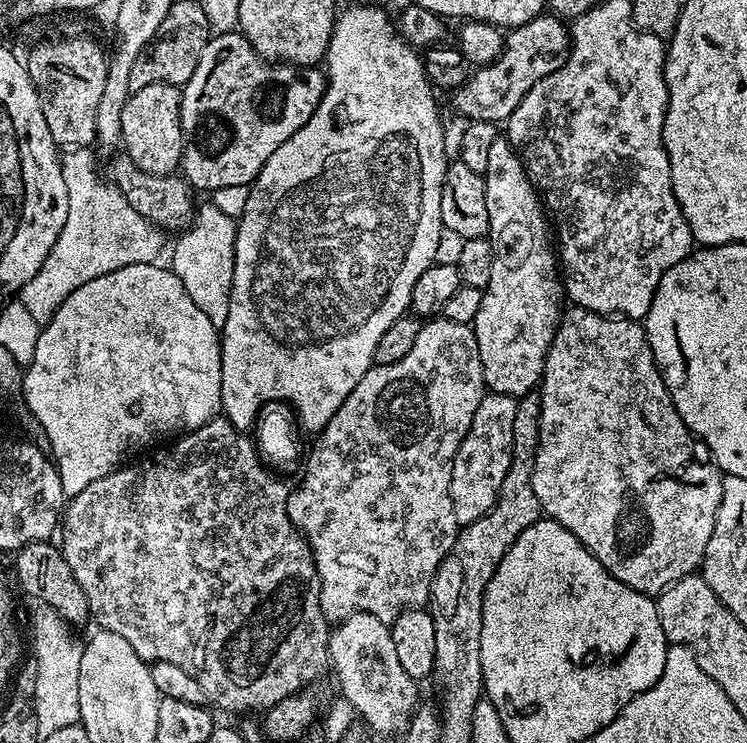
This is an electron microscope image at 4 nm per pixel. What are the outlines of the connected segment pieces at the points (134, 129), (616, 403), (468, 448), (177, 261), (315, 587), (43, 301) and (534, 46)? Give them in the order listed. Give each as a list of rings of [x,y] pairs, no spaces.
[[[151,84],[132,92],[122,106],[121,145],[135,166],[148,174],[170,176],[179,169],[184,153],[184,132],[180,128],[181,89],[174,84]]]
[[[569,307],[561,315],[560,325],[552,339],[552,345],[546,358],[544,378],[538,385],[540,394],[540,441],[538,442],[538,454],[534,462],[534,494],[538,494],[543,515],[549,520],[555,520],[598,562],[602,562],[604,569],[618,582],[630,586],[639,592],[659,594],[669,588],[674,582],[678,582],[684,576],[693,575],[703,565],[706,554],[706,542],[710,542],[710,534],[714,530],[714,518],[718,514],[718,506],[722,502],[722,482],[724,476],[719,468],[711,463],[699,464],[692,460],[692,448],[688,445],[690,433],[674,402],[668,393],[668,387],[660,377],[658,366],[654,362],[654,354],[648,345],[648,336],[643,327],[637,321],[616,316],[599,316],[597,312],[591,312],[585,308]]]
[[[488,392],[482,398],[482,402],[478,402],[474,422],[470,422],[470,430],[466,430],[466,438],[462,438],[462,446],[458,446],[458,454],[454,454],[450,474],[450,498],[457,505],[462,506],[457,506],[454,510],[454,518],[457,522],[465,519],[464,508],[472,512],[467,514],[467,522],[478,522],[480,513],[491,510],[498,498],[502,478],[506,478],[506,470],[510,470],[516,401],[517,397],[514,396]]]
[[[216,204],[199,205],[194,219],[184,231],[179,233],[176,245],[172,248],[172,261],[170,267],[175,276],[180,279],[182,286],[186,286],[186,294],[194,298],[194,306],[214,322],[216,329],[223,329],[226,314],[230,314],[230,294],[232,293],[232,279],[234,278],[234,262],[236,261],[236,226],[237,221],[232,220]]]
[[[217,418],[206,422],[201,428],[194,429],[193,432],[181,435],[177,440],[180,440],[177,444],[172,444],[169,448],[164,448],[161,452],[156,452],[153,456],[148,456],[145,460],[138,461],[137,464],[129,463],[127,466],[121,466],[116,471],[106,474],[106,478],[98,478],[98,482],[90,482],[90,486],[86,486],[86,490],[82,490],[78,495],[71,497],[62,512],[62,535],[59,537],[58,547],[66,558],[66,566],[70,566],[74,578],[78,578],[78,586],[82,586],[82,594],[86,594],[88,615],[91,623],[93,625],[96,623],[95,627],[97,629],[112,631],[114,634],[118,634],[119,637],[126,639],[130,646],[134,648],[135,653],[140,655],[145,662],[151,662],[152,664],[171,662],[174,666],[186,670],[186,674],[190,674],[190,678],[194,678],[194,682],[198,682],[198,686],[202,686],[205,697],[209,701],[213,700],[218,707],[225,708],[228,712],[256,714],[256,711],[259,713],[261,710],[273,708],[278,702],[282,702],[284,698],[290,698],[295,692],[305,691],[309,686],[315,685],[312,683],[323,674],[324,668],[326,672],[329,667],[328,634],[330,624],[329,621],[324,619],[320,609],[320,579],[318,578],[316,563],[312,558],[312,550],[309,548],[307,540],[297,532],[288,517],[289,485],[284,485],[274,473],[268,472],[269,465],[262,459],[261,453],[258,451],[251,435],[248,437],[248,434],[245,434],[241,429],[235,428],[227,418]]]
[[[91,147],[73,148],[60,156],[68,199],[66,224],[50,254],[46,254],[46,262],[42,262],[38,274],[34,274],[18,293],[19,303],[30,310],[34,322],[41,326],[54,318],[58,306],[62,306],[78,286],[86,286],[86,282],[94,282],[94,278],[102,278],[102,274],[122,270],[122,266],[151,264],[161,259],[165,233],[138,214],[115,184],[107,179],[104,181],[96,173],[96,158],[97,153]]]
[[[551,14],[535,16],[530,22],[511,29],[504,37],[500,57],[484,68],[476,68],[466,83],[454,93],[456,108],[465,121],[507,121],[526,98],[526,94],[542,78],[554,74],[566,61],[570,51],[570,28],[565,21]]]

